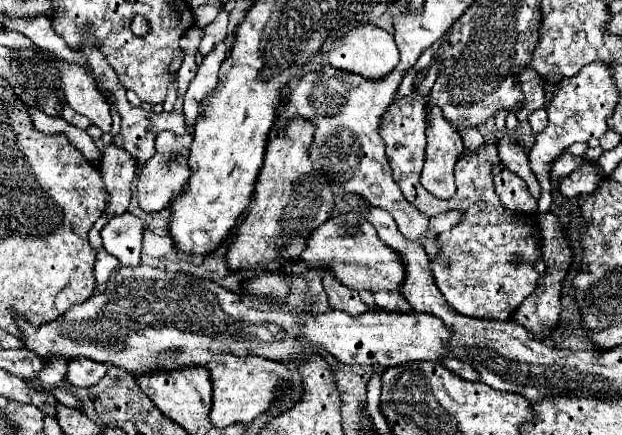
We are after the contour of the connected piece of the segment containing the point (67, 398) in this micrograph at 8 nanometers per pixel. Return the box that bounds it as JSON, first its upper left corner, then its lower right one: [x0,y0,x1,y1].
[51,389,81,409]

